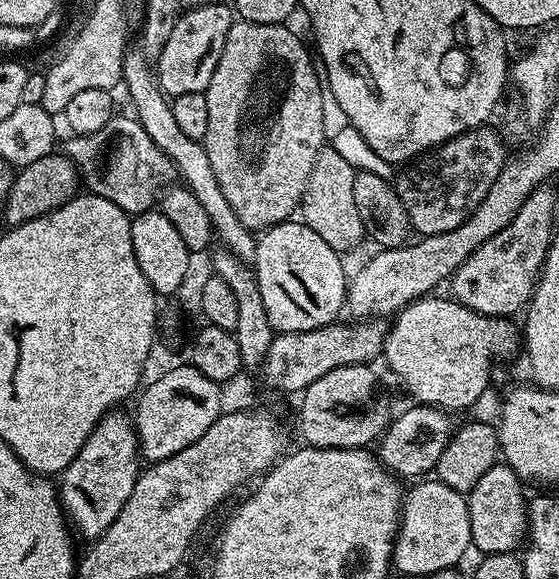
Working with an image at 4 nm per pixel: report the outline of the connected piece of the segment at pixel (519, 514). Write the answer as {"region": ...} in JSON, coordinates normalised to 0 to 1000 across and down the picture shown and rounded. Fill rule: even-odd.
{"region":[[[891,798],[835,851],[844,945],[855,946],[855,955],[914,953],[934,945],[943,926],[943,857],[932,851],[932,843],[934,831],[911,810],[911,803]]]}

